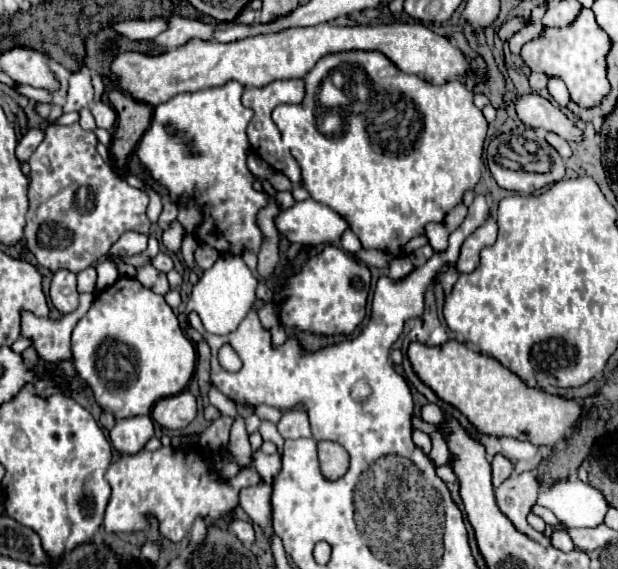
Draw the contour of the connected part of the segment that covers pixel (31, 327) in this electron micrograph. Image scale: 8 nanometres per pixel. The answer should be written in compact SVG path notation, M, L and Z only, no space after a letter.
M82 294L82 300L80 300L80 306L66 314L66 316L60 316L58 320L52 320L52 318L40 318L32 312L20 312L20 334L22 338L30 340L30 346L38 352L40 360L46 364L46 366L54 366L56 370L60 370L68 380L78 380L78 372L72 364L72 354L70 354L70 334L74 330L74 326L78 324L80 316L84 316L84 312L88 312L88 308L92 306L92 300L94 300L94 294Z

